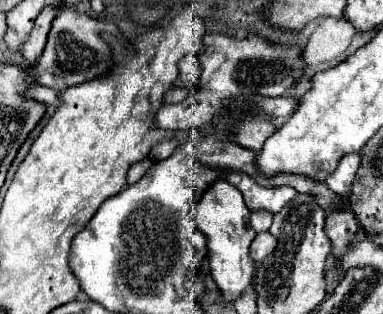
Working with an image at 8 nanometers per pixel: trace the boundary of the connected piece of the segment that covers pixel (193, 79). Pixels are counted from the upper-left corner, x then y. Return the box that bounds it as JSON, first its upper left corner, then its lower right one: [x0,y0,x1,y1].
[175,54,201,88]

